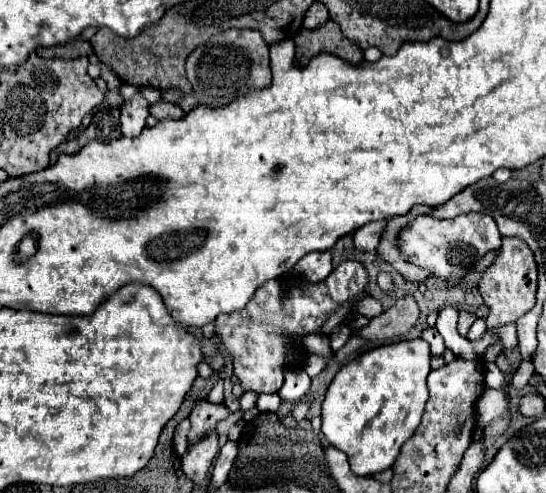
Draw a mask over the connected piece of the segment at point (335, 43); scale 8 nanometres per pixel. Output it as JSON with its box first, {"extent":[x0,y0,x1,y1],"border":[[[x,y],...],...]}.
{"extent":[294,20,364,68],"border":[[[332,20],[314,30],[300,30],[294,38],[294,44],[296,44],[296,64],[302,68],[310,62],[310,58],[324,52],[334,54],[350,64],[360,64],[364,58],[362,50],[350,40],[346,40],[340,32],[340,26]]]}

